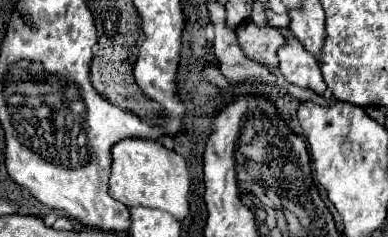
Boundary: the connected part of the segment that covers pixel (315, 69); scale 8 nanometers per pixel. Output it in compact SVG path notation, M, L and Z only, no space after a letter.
M289 38L287 46L279 50L279 70L281 76L293 86L313 90L319 96L327 90L317 60L301 46L297 38Z

